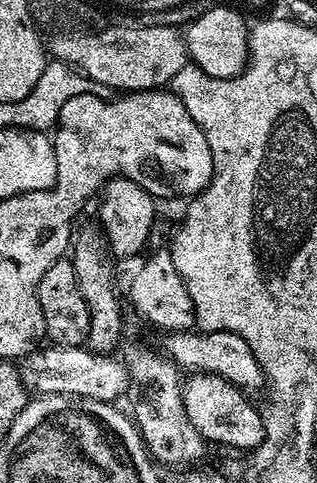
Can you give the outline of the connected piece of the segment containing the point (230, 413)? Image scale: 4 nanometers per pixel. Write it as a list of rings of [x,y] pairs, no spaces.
[[[205,372],[189,375],[182,385],[182,398],[186,402],[186,415],[189,416],[194,430],[198,430],[200,437],[209,445],[221,444],[224,448],[237,448],[238,451],[248,454],[264,441],[266,435],[265,417],[260,417],[259,410],[244,397],[247,395],[241,389],[235,388],[225,380]]]

